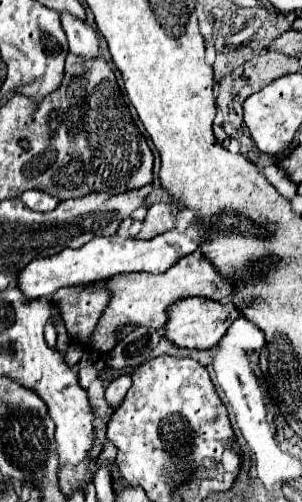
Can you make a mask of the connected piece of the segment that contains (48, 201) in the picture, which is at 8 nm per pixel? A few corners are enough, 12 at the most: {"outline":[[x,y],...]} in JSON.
{"outline":[[25,190],[21,200],[37,212],[53,210],[59,200],[51,194]]}

